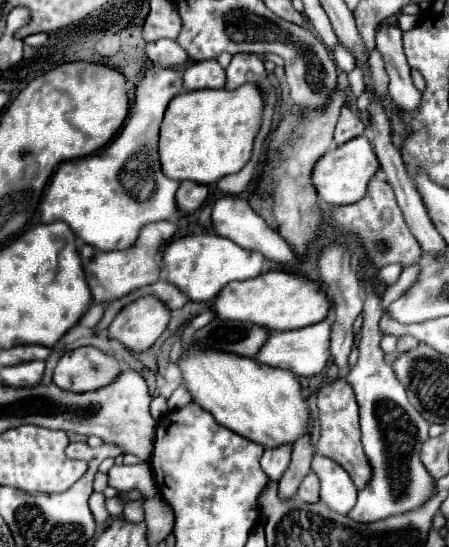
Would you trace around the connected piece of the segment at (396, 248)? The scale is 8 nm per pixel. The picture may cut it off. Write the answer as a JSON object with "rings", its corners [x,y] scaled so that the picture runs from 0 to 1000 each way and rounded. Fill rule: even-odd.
{"rings":[[[849,307],[842,309],[831,327],[826,327],[817,356],[804,367],[786,371],[786,375],[746,378],[737,386],[737,400],[742,400],[742,415],[746,419],[755,419],[764,426],[795,430],[804,437],[804,444],[817,455],[822,473],[840,488],[857,488],[866,481],[893,481],[898,488],[911,488],[938,466],[938,452],[933,452],[929,437],[915,430],[915,422],[911,422],[911,415],[906,415],[906,408],[902,408],[902,400],[893,393],[893,382],[889,382],[889,375],[880,367],[875,342],[857,331],[857,316],[853,316]],[[844,444],[862,448],[862,463],[857,466],[849,466]]]}

